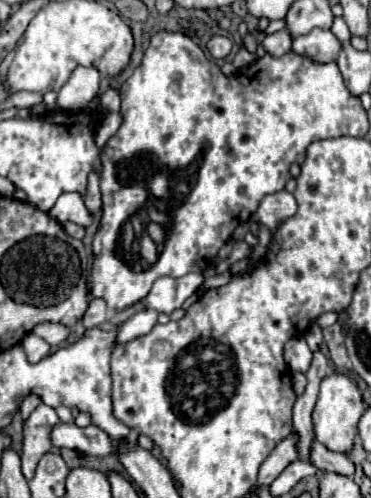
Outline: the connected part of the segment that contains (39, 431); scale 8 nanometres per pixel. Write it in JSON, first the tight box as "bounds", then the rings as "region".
{"bounds":[22,404,60,480],"region":[[[40,404],[26,420],[24,420],[24,452],[22,452],[22,472],[26,480],[32,480],[38,460],[52,448],[50,432],[60,424],[54,408]]]}

